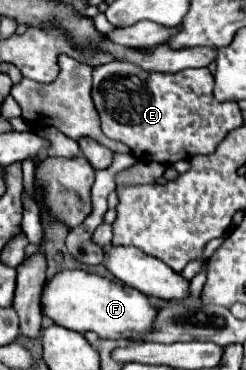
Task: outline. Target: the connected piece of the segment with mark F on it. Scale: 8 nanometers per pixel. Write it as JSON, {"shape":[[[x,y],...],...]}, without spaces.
{"shape":[[[66,269],[48,279],[42,289],[40,305],[42,315],[46,315],[56,325],[68,327],[78,333],[94,331],[102,339],[118,341],[126,341],[148,333],[152,329],[152,319],[156,315],[156,309],[150,305],[148,297],[142,295],[138,289],[108,281],[82,269]]]}

